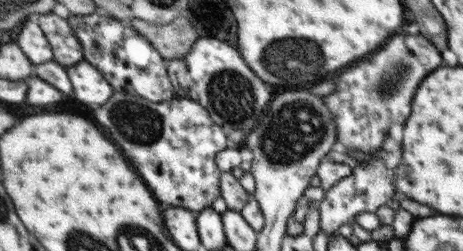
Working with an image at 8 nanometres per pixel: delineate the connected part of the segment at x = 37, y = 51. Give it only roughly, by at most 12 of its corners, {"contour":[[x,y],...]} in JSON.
{"contour":[[28,18],[17,45],[33,65],[54,59],[35,18]]}

